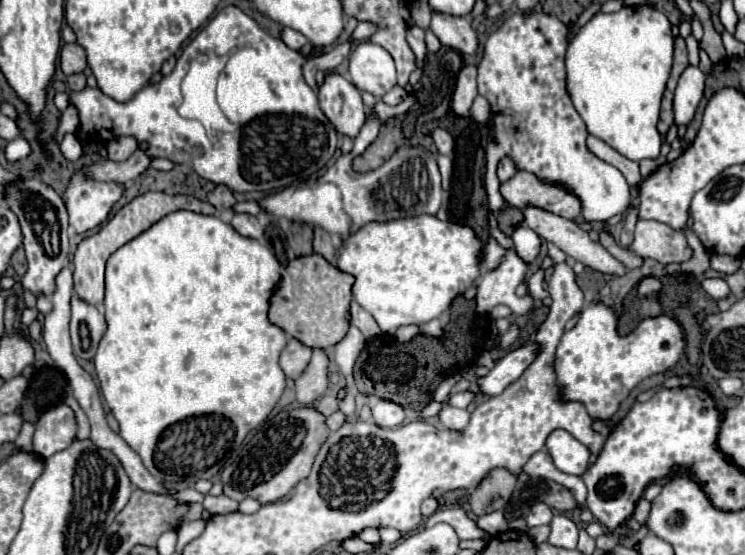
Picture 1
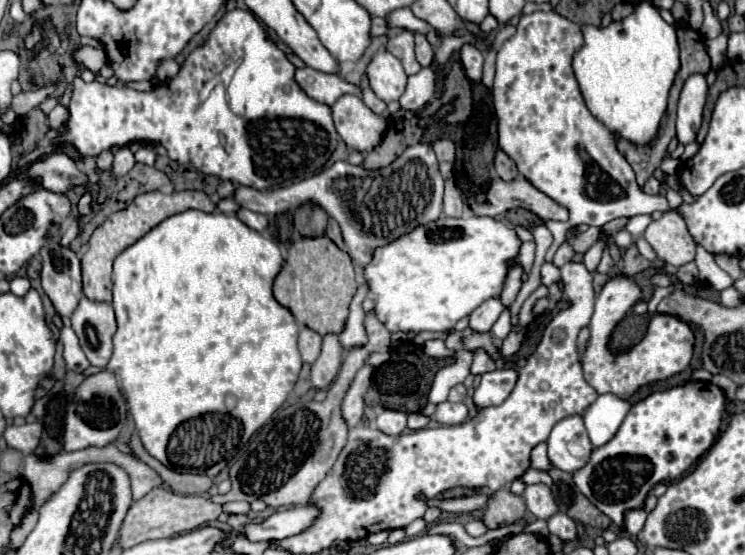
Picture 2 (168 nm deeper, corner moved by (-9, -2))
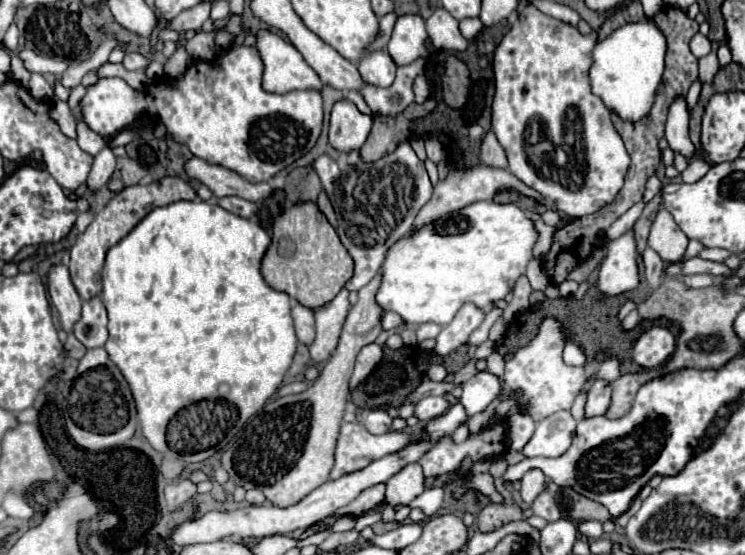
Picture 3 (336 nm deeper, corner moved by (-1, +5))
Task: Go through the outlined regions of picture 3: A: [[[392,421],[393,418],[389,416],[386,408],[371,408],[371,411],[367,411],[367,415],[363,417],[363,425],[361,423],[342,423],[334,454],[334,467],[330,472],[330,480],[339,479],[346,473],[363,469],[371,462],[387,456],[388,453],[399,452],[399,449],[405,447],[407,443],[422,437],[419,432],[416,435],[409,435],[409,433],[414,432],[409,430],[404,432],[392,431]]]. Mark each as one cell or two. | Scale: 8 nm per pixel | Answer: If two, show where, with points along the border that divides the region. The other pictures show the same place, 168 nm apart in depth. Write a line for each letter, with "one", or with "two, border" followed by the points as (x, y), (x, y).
A: two, border (363, 424), (373, 434), (381, 434), (390, 430)

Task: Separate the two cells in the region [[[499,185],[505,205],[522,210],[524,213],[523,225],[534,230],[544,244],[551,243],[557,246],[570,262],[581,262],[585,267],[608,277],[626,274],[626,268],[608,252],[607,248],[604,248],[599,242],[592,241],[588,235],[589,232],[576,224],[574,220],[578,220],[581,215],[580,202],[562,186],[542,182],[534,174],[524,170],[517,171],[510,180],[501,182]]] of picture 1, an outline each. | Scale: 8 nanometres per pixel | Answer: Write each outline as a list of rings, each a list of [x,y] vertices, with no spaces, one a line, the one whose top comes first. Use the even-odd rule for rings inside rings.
[[[517,171],[510,180],[499,185],[506,206],[522,211],[533,207],[572,221],[580,218],[581,205],[578,198],[562,186],[542,182],[530,172]]]
[[[533,207],[524,209],[523,213],[523,225],[534,230],[540,239],[544,241],[544,244],[551,243],[551,245],[557,246],[557,248],[562,250],[562,253],[568,257],[570,262],[581,262],[585,267],[596,270],[608,277],[626,274],[626,268],[624,268],[602,244],[592,241],[588,235],[589,232],[580,228],[580,226],[576,224],[577,222],[558,217],[556,214],[547,213],[546,210],[535,209]]]

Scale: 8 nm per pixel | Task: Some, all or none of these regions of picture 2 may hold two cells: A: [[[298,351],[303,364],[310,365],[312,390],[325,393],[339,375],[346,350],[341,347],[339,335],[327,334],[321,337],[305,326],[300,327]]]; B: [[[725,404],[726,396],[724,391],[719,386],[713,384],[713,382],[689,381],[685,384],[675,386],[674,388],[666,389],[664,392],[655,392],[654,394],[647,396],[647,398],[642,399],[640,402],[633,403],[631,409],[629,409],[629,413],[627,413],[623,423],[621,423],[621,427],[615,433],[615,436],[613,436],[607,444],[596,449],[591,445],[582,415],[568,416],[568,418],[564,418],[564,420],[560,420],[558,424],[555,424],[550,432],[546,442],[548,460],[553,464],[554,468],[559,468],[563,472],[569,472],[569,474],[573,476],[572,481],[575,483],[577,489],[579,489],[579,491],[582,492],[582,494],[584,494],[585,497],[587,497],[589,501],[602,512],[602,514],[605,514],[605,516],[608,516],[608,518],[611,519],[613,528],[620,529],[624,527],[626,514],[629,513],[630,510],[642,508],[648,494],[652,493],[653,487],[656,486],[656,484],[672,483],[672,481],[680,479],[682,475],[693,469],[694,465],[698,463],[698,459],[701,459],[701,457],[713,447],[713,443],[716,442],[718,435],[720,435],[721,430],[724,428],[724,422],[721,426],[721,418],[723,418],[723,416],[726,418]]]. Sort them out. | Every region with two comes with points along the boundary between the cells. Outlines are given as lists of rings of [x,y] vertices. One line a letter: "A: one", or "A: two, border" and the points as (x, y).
A: two, border (322, 337), (320, 352), (312, 365)
B: two, border (594, 449), (586, 463), (572, 475)

